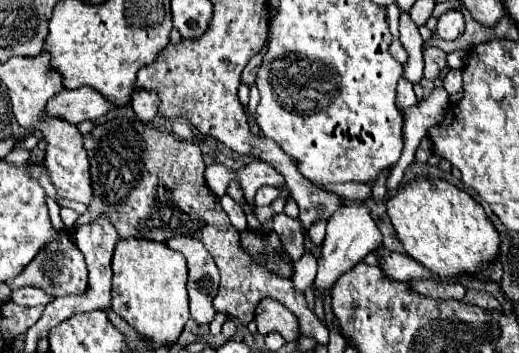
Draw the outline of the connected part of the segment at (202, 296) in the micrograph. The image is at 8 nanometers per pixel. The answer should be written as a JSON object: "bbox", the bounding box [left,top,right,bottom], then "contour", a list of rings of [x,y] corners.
{"bbox":[166,238,220,324],"contour":[[[170,238],[166,244],[172,250],[182,252],[188,262],[188,298],[192,318],[198,324],[208,324],[216,316],[212,298],[216,296],[220,282],[220,274],[212,256],[198,238]]]}

